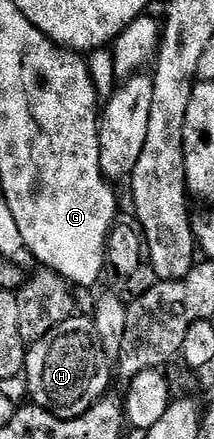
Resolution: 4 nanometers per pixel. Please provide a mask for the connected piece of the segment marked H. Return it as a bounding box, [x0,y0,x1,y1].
[24,316,112,414]

